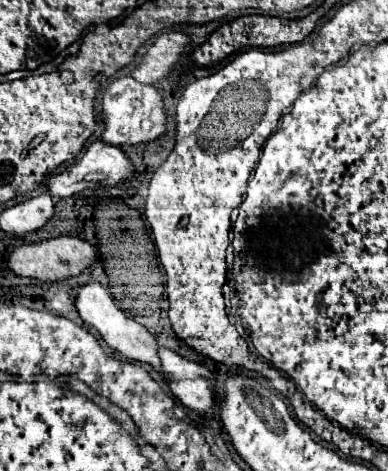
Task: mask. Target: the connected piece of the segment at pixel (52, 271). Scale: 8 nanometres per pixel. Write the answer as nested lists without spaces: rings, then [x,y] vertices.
[[[62,236],[62,238],[50,238],[50,240],[24,244],[24,246],[16,248],[12,252],[8,264],[10,264],[12,272],[18,276],[36,278],[42,282],[58,282],[58,280],[68,280],[72,276],[82,274],[84,270],[88,270],[92,266],[94,260],[96,260],[96,246],[88,244],[82,238]]]

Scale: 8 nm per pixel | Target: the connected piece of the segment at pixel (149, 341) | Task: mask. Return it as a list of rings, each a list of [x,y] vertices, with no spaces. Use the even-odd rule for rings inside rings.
[[[88,282],[80,288],[80,294],[76,298],[76,308],[78,308],[78,314],[80,318],[90,324],[92,328],[98,330],[98,334],[104,338],[104,342],[120,352],[124,358],[128,360],[134,360],[134,362],[144,362],[144,364],[150,364],[158,374],[164,376],[162,372],[162,366],[160,366],[160,356],[158,356],[158,342],[156,338],[142,326],[138,324],[136,320],[128,318],[114,302],[114,298],[108,294],[108,290],[104,286],[100,286],[98,282]]]

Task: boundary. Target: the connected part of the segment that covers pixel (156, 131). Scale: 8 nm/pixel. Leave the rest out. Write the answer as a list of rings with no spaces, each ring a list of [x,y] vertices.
[[[130,76],[112,80],[104,94],[102,106],[106,120],[106,132],[102,134],[102,142],[106,144],[142,144],[152,142],[166,132],[166,108],[162,102],[162,94],[154,86],[140,84]]]

